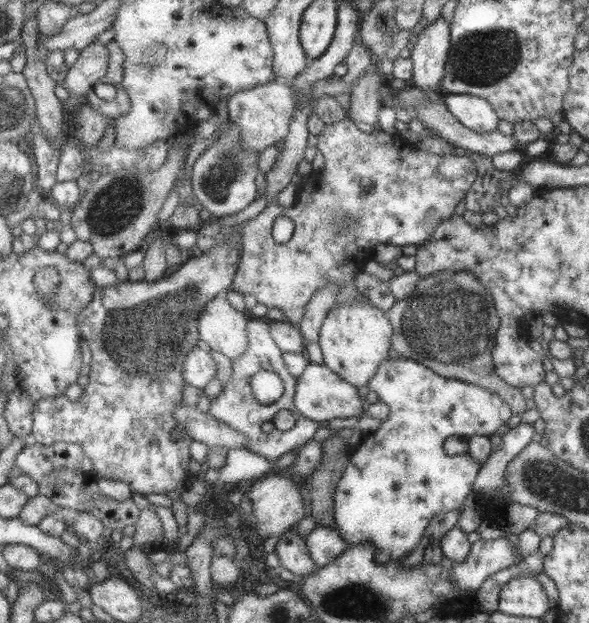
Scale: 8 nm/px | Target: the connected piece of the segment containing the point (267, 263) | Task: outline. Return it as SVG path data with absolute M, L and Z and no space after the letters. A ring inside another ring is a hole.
M348 117L342 121L338 121L332 124L326 124L324 130L318 135L318 149L323 154L325 159L325 166L322 173L312 172L307 182L299 183L299 188L296 195L296 200L289 208L280 207L277 203L266 204L265 208L252 220L240 224L240 234L242 234L242 259L240 259L239 271L236 273L236 278L233 281L232 289L239 293L246 295L254 295L259 303L264 304L268 309L271 307L277 307L282 309L286 314L287 321L292 322L294 325L299 325L303 321L303 317L307 313L308 302L312 300L312 297L316 295L316 291L322 291L326 289L328 285L338 285L340 289L340 296L338 296L338 303L335 303L335 307L342 306L344 304L351 304L354 302L368 302L364 298L363 293L359 293L359 289L355 287L355 277L363 271L361 267L373 258L374 247L378 244L392 245L396 247L402 247L403 245L413 245L417 247L424 241L430 239L433 236L436 227L443 222L444 219L453 215L454 208L457 202L463 199L466 192L471 188L472 182L475 180L475 167L472 160L466 157L464 153L461 155L446 155L440 157L439 155L432 155L426 149L418 149L412 144L408 143L404 138L401 138L398 134L390 134L380 129L374 129L370 133L365 133L356 128L356 124L352 121L352 118ZM280 216L285 216L293 221L295 225L295 231L291 239L284 244L276 243L274 237L272 237L272 229L274 229L274 223Z

